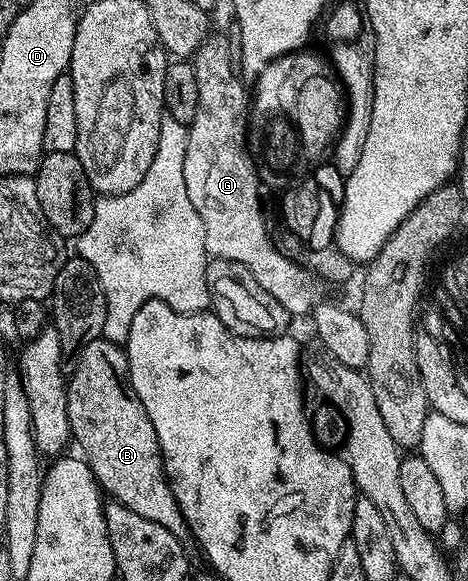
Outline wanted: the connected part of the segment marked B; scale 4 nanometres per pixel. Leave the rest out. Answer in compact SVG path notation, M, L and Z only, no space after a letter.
M100 337L93 340L89 344L85 344L84 348L77 355L73 369L70 371L67 378L67 407L69 408L69 424L71 425L71 437L74 445L79 445L83 451L81 451L81 457L84 462L87 463L88 471L93 475L96 482L104 491L107 490L111 493L110 497L121 503L125 508L129 508L133 512L137 512L137 516L145 516L145 520L153 520L153 524L161 524L161 528L165 528L169 532L173 532L173 536L177 539L183 540L188 537L189 531L187 529L187 521L183 519L183 513L181 512L177 500L173 496L171 491L171 483L167 481L167 475L163 472L163 453L159 447L159 441L157 440L157 432L153 428L153 424L149 420L149 416L145 412L145 408L141 404L141 400L136 396L134 390L131 389L131 378L127 375L127 352L126 349L118 342L110 342L108 338Z

